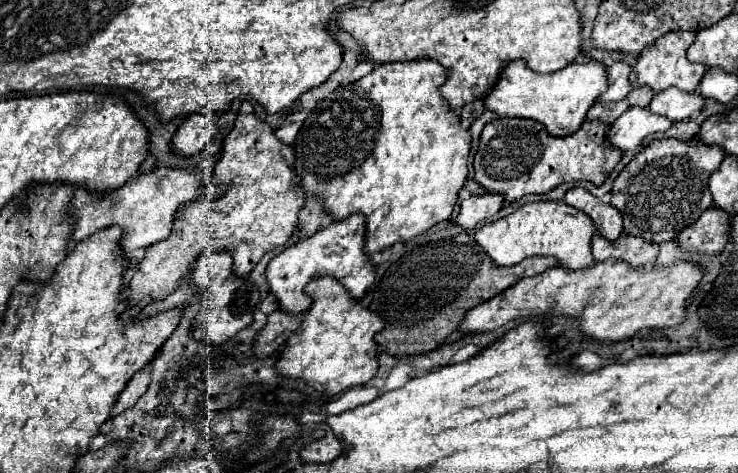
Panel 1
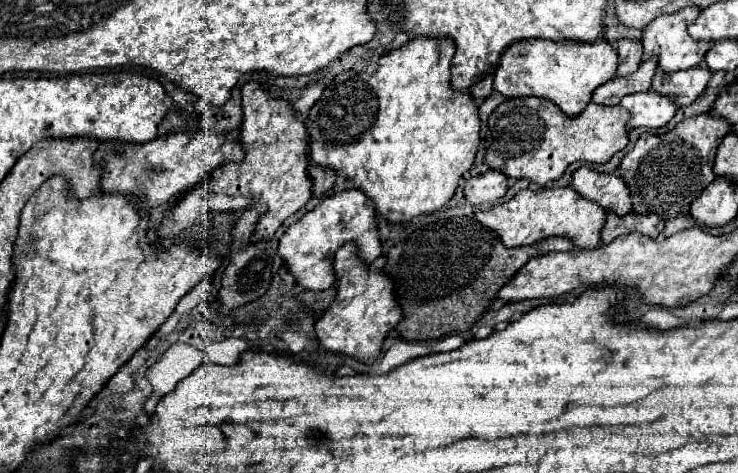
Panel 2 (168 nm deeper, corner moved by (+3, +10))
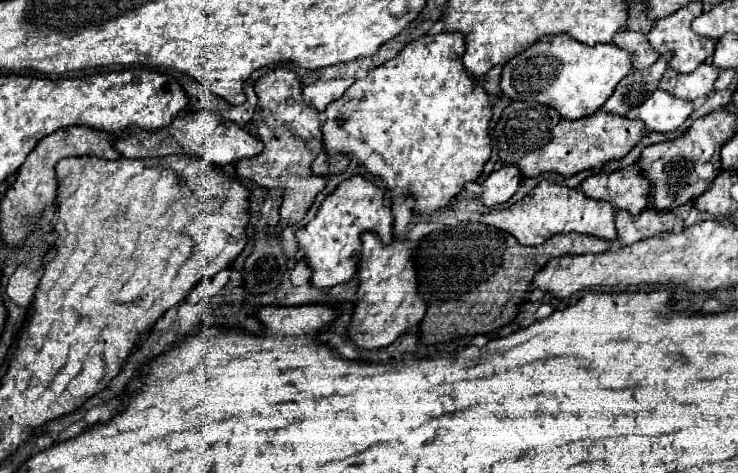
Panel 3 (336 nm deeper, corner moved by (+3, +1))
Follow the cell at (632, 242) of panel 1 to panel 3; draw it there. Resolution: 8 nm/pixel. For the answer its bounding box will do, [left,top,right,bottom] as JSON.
[616,209,684,245]

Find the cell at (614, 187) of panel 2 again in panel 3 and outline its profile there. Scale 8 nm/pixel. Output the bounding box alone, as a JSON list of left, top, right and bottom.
[580,165,650,215]

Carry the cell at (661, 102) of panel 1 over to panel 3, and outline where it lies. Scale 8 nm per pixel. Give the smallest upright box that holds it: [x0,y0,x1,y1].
[660,63,720,99]

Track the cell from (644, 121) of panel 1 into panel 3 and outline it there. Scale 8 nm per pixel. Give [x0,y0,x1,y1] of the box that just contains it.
[638,89,694,133]

